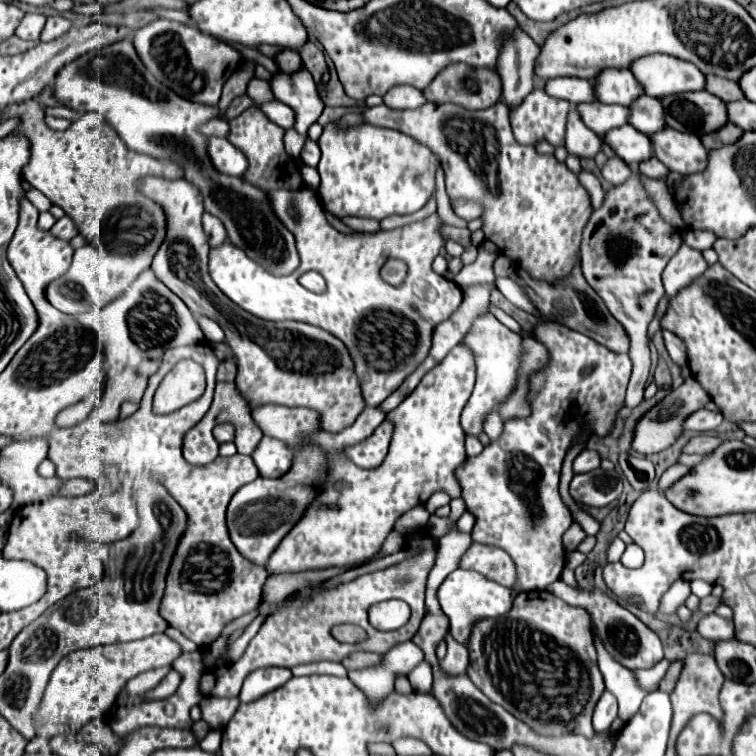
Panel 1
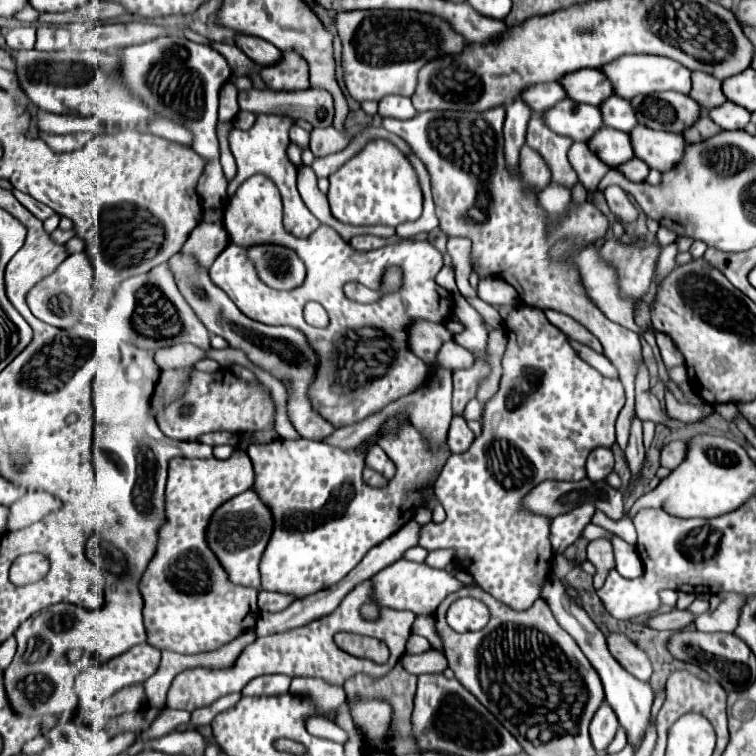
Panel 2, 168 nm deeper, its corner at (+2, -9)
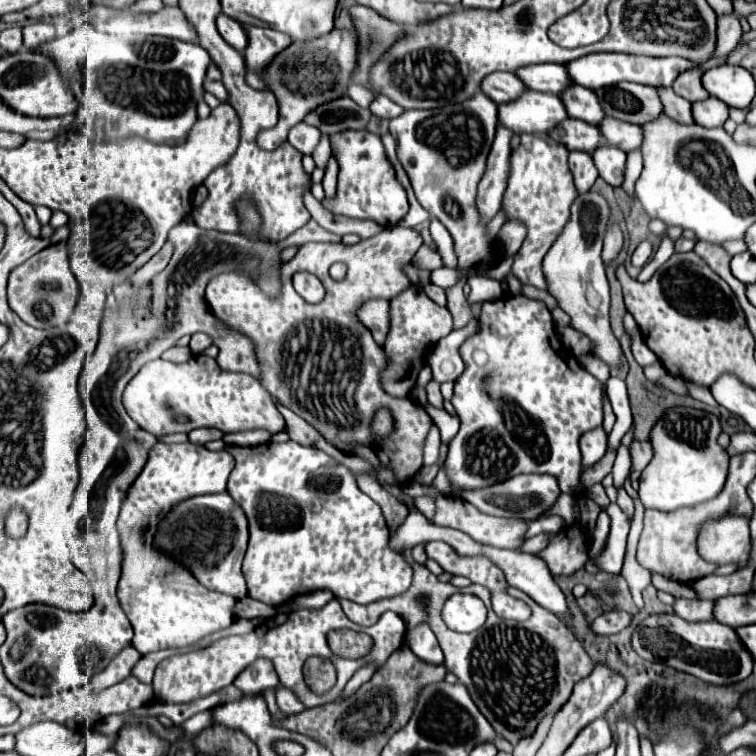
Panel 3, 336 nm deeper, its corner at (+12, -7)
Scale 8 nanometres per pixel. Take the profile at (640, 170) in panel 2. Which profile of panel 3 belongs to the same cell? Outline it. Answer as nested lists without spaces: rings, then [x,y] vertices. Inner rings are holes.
[[[600,146],[592,152],[594,164],[600,172],[600,176],[610,184],[610,186],[620,186],[624,178],[624,164],[626,164],[626,152],[616,150],[614,146]]]

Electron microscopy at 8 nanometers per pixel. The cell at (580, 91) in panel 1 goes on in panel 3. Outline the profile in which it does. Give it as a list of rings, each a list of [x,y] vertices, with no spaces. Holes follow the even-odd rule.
[[[488,74],[488,78],[482,80],[480,88],[496,104],[510,102],[526,90],[526,86],[520,82],[520,78],[516,78],[516,74]]]

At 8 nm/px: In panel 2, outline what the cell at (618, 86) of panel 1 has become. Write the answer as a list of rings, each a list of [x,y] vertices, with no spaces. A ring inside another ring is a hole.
[[[586,68],[582,72],[574,72],[570,80],[562,80],[566,84],[566,92],[570,92],[570,100],[600,106],[604,100],[614,96],[612,82],[598,68]]]

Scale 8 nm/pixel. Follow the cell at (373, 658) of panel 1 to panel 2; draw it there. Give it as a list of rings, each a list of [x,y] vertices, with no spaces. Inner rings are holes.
[[[400,662],[382,678],[356,674],[348,680],[348,696],[382,698],[392,704],[394,736],[410,734],[410,714],[412,714],[414,694],[416,694],[416,676],[410,676]]]

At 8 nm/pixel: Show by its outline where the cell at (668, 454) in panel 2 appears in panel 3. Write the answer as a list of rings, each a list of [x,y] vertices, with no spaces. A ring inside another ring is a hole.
[[[634,440],[630,444],[630,458],[632,458],[632,466],[634,470],[644,470],[644,466],[652,460],[652,446],[650,442],[638,442]]]

